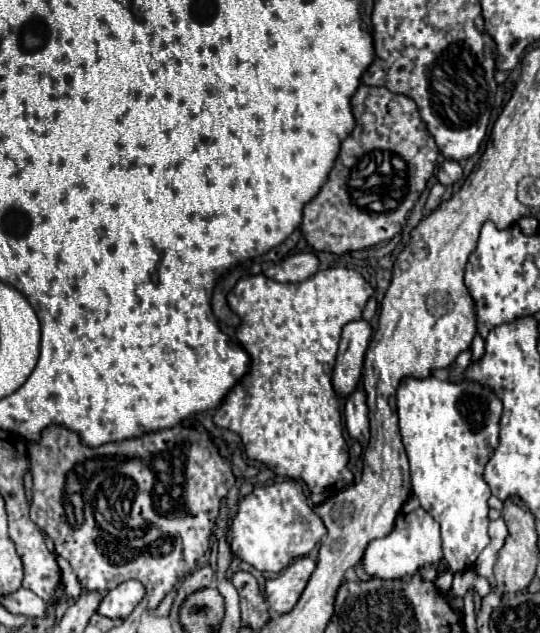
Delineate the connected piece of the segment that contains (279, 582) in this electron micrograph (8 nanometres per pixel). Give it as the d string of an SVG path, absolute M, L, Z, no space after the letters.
M303 556L295 560L287 570L283 570L277 578L265 584L267 602L277 614L287 614L297 604L301 592L305 590L311 574L315 570L315 560Z

